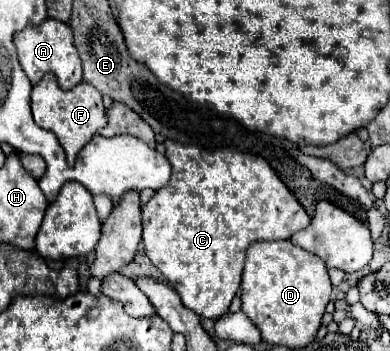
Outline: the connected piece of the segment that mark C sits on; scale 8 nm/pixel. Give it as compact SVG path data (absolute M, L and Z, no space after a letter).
M166 140L164 144L172 176L168 184L156 190L142 206L142 244L146 256L178 292L186 308L202 318L220 318L228 312L238 292L248 246L262 240L290 238L296 230L310 224L310 216L262 156L228 148L206 150L176 140Z

